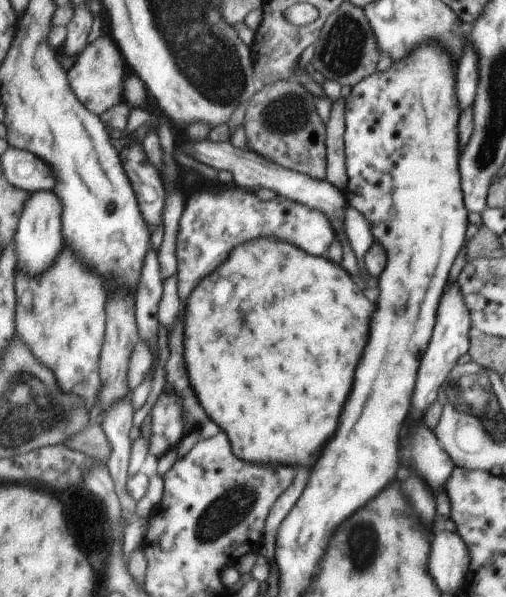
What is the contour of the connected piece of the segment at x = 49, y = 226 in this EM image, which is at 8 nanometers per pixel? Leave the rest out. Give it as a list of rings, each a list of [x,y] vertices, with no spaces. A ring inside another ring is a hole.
[[[37,191],[29,196],[25,207],[25,217],[20,218],[16,235],[16,250],[18,257],[17,272],[30,276],[39,275],[55,263],[57,255],[63,249],[63,207],[61,199],[55,191]]]

